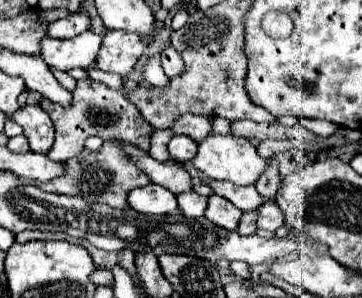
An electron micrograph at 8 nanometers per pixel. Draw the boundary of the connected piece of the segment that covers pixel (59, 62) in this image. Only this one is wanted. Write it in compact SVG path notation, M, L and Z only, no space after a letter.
M85 31L67 41L45 37L45 41L41 41L39 55L49 67L55 67L61 71L69 71L73 67L87 69L95 61L101 49L101 41L103 37L95 35L93 31Z

